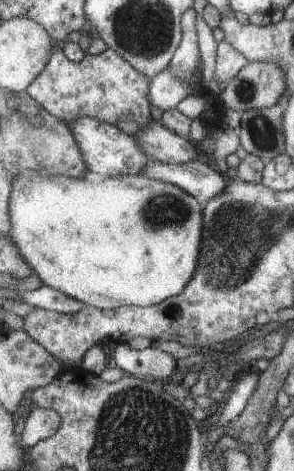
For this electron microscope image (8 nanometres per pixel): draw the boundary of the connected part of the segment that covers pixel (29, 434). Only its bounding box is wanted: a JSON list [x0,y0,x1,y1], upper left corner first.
[18,406,61,450]

